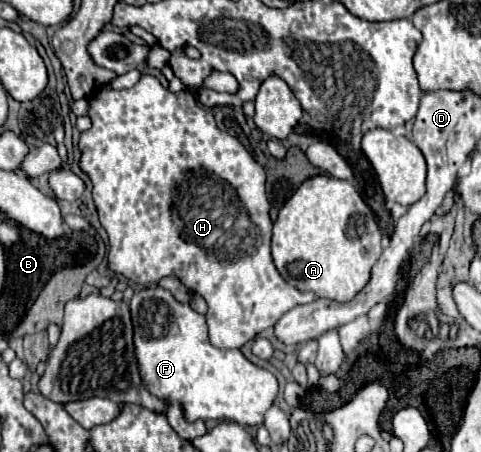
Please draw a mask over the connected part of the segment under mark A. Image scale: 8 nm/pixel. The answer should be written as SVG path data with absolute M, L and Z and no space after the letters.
M315 175L301 183L281 207L273 223L271 251L277 271L289 285L343 303L367 285L371 267L383 249L375 215L357 189L349 181Z

